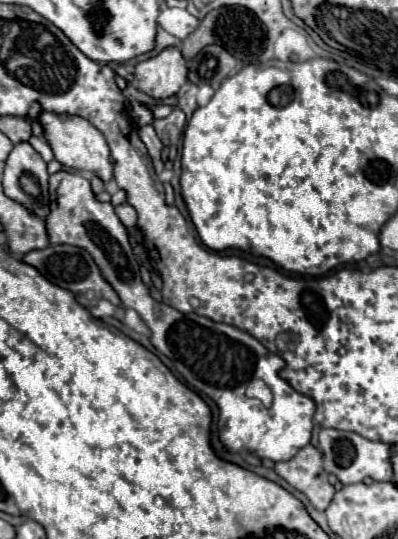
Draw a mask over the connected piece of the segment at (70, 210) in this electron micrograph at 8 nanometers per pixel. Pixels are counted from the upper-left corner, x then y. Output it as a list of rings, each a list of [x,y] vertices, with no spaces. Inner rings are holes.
[[[70,172],[50,176],[50,212],[46,216],[46,230],[50,244],[80,246],[94,256],[104,278],[118,292],[122,306],[134,308],[152,330],[150,340],[154,348],[172,360],[176,372],[188,386],[210,396],[218,404],[220,440],[232,452],[246,448],[258,458],[280,462],[294,458],[294,454],[310,442],[316,406],[312,398],[298,394],[284,378],[280,378],[280,370],[286,366],[284,358],[270,354],[270,350],[256,338],[250,338],[250,334],[234,326],[198,314],[182,314],[166,304],[156,304],[140,280],[140,266],[128,244],[124,224],[118,220],[110,202],[100,202],[96,198],[88,178]],[[252,378],[266,382],[272,390],[270,406],[246,396],[246,386]]]

